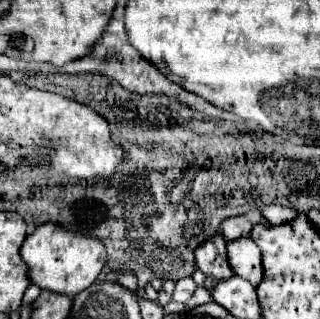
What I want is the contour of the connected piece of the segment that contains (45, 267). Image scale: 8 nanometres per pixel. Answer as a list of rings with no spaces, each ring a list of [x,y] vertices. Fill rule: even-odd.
[[[54,222],[36,226],[36,230],[24,240],[20,254],[30,268],[32,284],[40,286],[42,290],[68,296],[76,296],[78,292],[86,290],[98,278],[106,264],[106,248],[96,236],[86,236]]]

